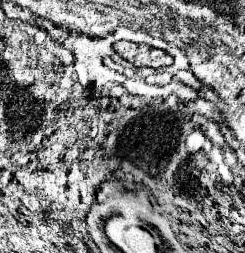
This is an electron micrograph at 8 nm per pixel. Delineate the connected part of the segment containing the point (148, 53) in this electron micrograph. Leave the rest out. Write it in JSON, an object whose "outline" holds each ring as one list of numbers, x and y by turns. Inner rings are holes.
{"outline":[[118,41,112,47,122,59,134,63,136,67,160,69,164,65,172,65,172,57,162,49,154,49,154,47,138,45,138,43,130,43,130,41]]}

